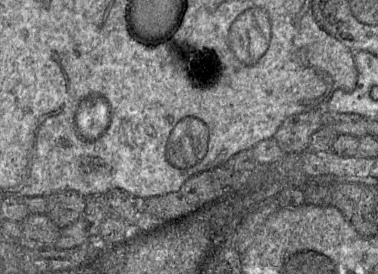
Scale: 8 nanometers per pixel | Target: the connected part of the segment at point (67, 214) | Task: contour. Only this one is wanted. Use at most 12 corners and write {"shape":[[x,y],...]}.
{"shape":[[73,190],[47,197],[46,213],[60,229],[83,216],[86,198]]}

